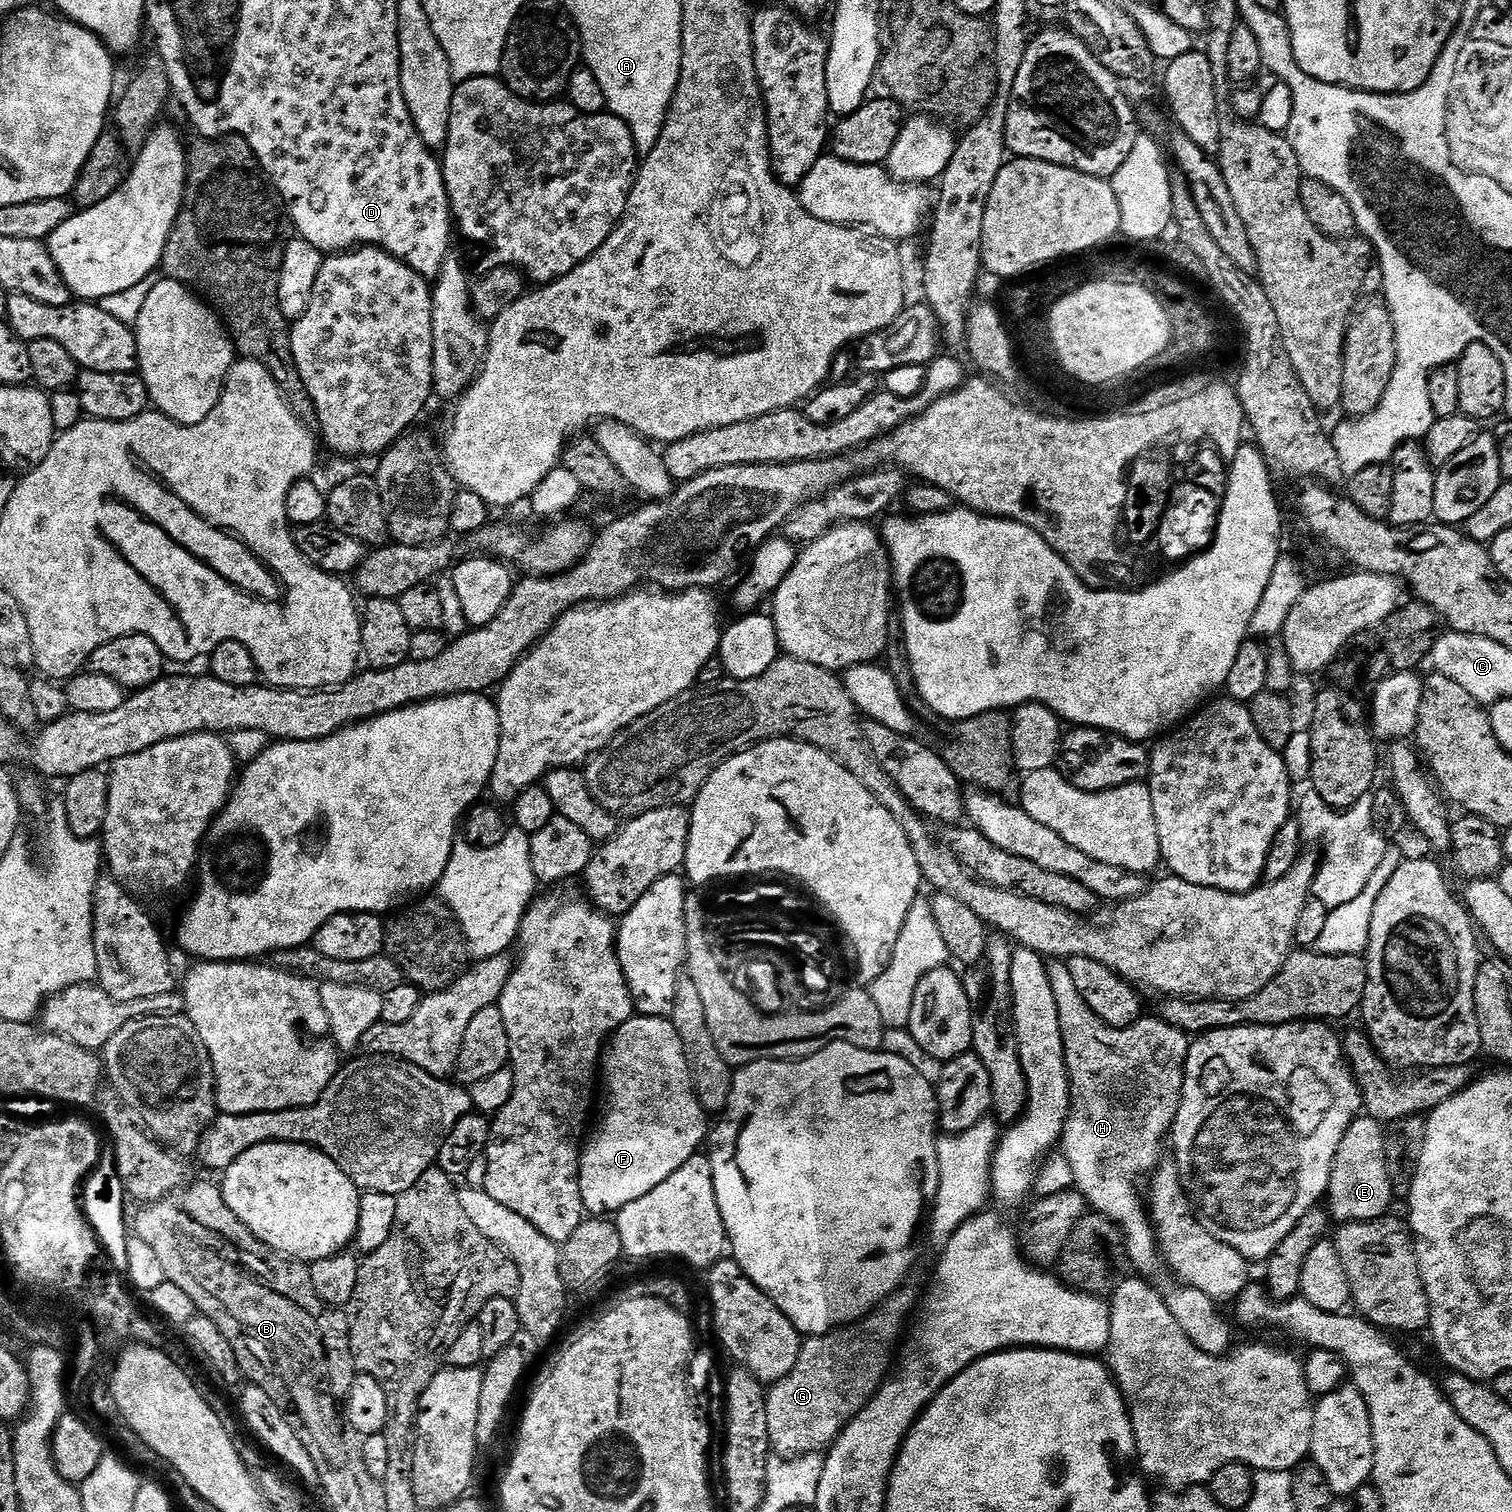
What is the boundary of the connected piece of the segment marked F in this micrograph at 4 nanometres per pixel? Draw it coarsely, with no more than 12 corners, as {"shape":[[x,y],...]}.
{"shape":[[633,1015],[603,1053],[584,1211],[621,1212],[705,1147],[671,1019]]}

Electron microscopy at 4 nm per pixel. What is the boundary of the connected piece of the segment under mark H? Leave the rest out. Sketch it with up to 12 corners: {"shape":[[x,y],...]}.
{"shape":[[1047,961],[1072,1105],[1059,1147],[1128,1262],[1166,1265],[1140,1197],[1161,1163],[1189,1037],[1112,1028]]}

